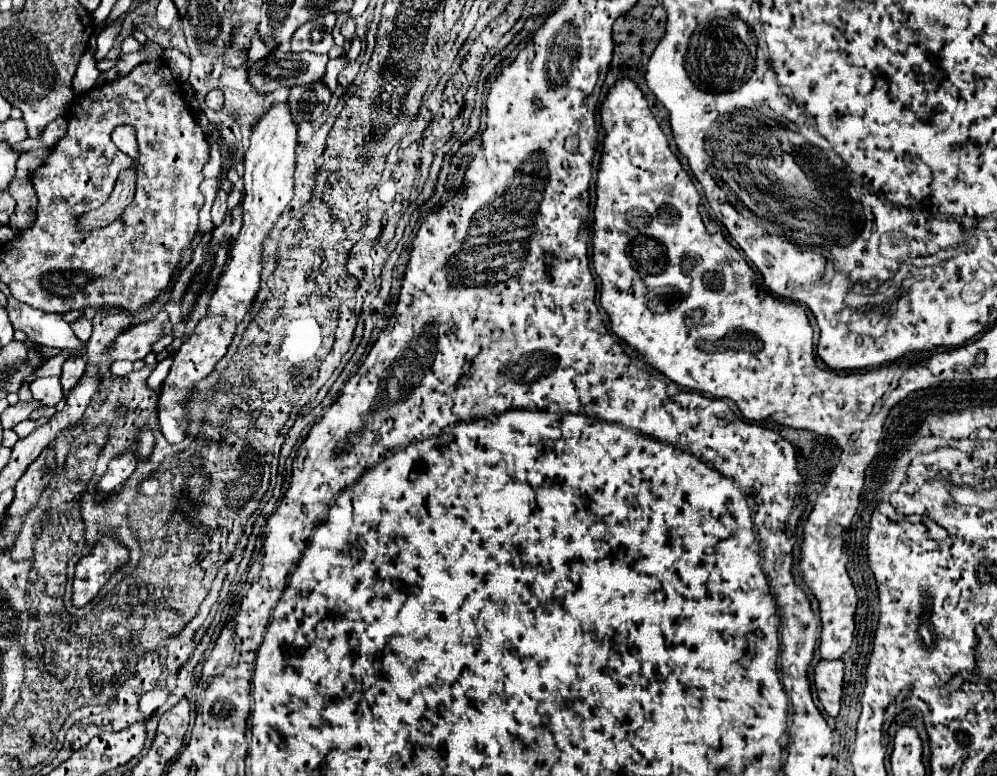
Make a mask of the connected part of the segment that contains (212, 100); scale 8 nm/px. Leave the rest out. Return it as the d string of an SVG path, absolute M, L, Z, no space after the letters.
M219 88L209 90L209 92L207 92L205 102L207 102L207 106L209 106L209 108L213 108L213 110L221 110L221 108L223 108L223 92L221 92Z

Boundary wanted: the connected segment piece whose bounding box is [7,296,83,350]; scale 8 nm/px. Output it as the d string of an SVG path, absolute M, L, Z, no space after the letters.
M15 296L7 298L7 312L13 328L19 328L35 344L43 344L57 350L80 348L81 340L73 334L71 326L61 314L49 314L27 304L21 304Z

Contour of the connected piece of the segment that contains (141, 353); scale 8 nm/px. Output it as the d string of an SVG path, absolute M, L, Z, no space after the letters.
M161 310L151 322L127 328L127 332L119 334L117 340L113 340L107 356L113 362L115 360L131 360L131 362L143 360L153 350L153 344L161 338L161 324L165 320L169 320L169 314Z

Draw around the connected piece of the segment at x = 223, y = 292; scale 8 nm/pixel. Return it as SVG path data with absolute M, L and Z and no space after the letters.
M287 102L271 106L261 114L251 132L251 144L245 152L245 192L243 192L243 228L233 242L231 260L225 266L219 286L213 290L205 316L197 322L195 330L181 344L173 358L169 376L161 386L159 398L159 424L163 436L179 444L185 440L185 400L193 392L197 380L207 378L219 358L225 356L227 346L235 334L235 326L245 318L251 302L259 290L261 276L261 242L267 238L269 230L287 208L293 198L293 172L295 172L295 148L297 148L297 124L291 116Z

